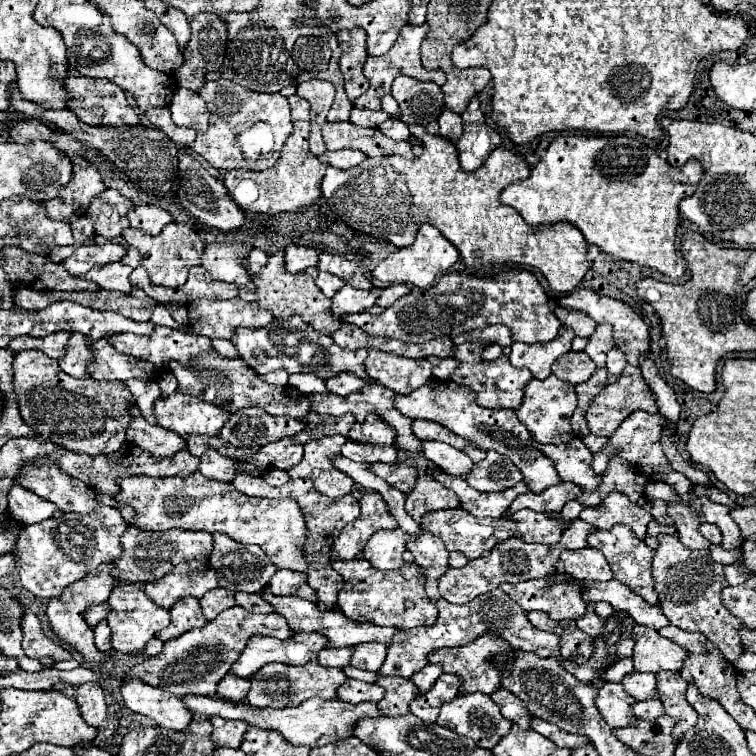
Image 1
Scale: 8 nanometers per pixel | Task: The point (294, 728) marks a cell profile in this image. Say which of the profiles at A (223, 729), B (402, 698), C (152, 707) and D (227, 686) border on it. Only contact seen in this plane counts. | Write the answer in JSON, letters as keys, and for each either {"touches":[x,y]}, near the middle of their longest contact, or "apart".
{"A":{"touches":[226,718]},"B":{"touches":[379,710]},"C":{"touches":[186,707]},"D":{"touches":[236,701]}}

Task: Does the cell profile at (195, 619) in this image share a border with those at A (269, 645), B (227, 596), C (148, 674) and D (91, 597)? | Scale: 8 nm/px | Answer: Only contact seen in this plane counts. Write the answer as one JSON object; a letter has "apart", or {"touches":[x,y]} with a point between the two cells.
{"A":"apart","B":{"touches":[202,610]},"C":{"touches":[186,631]},"D":"apart"}

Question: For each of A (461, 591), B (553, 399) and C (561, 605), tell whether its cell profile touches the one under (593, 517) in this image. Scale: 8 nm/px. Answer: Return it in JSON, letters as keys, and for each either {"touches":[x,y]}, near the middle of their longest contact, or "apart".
{"A":{"touches":[588,523]},"B":"apart","C":"apart"}

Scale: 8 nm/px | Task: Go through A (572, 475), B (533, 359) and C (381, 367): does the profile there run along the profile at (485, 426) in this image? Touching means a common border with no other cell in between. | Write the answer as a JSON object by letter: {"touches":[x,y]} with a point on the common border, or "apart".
{"A":{"touches":[550,461]},"B":"apart","C":{"touches":[411,391]}}

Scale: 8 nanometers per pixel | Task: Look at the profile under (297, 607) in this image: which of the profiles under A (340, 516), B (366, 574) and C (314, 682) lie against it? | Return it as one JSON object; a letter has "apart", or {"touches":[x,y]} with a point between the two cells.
{"A":{"touches":[322,610]},"B":{"touches":[366,620]},"C":"apart"}

